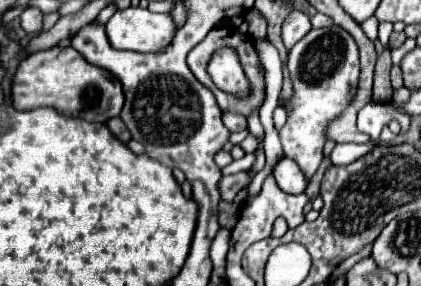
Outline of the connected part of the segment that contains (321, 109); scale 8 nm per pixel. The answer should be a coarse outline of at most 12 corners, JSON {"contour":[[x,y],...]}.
{"contour":[[310,29],[288,53],[294,95],[280,129],[310,179],[328,123],[358,87],[356,41]]}

